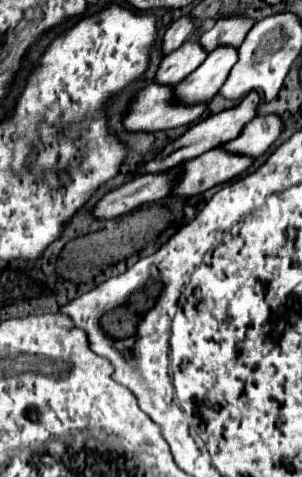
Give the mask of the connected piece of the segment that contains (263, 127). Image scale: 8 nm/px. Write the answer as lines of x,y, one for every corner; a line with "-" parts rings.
259,116
245,124
241,134
229,142
225,142
221,148
231,154
239,156
257,156
263,154
281,134
283,122
279,116

